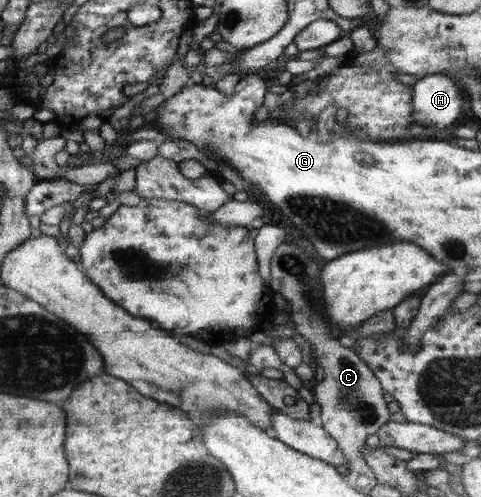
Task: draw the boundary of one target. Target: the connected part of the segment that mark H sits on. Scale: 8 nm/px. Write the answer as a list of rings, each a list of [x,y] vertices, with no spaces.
[[[437,73],[424,76],[417,81],[413,87],[413,116],[417,120],[417,125],[429,126],[433,130],[447,130],[449,126],[453,126],[457,122],[457,118],[463,112],[463,98],[461,96],[461,88],[459,82],[453,82],[451,78],[445,74]]]

